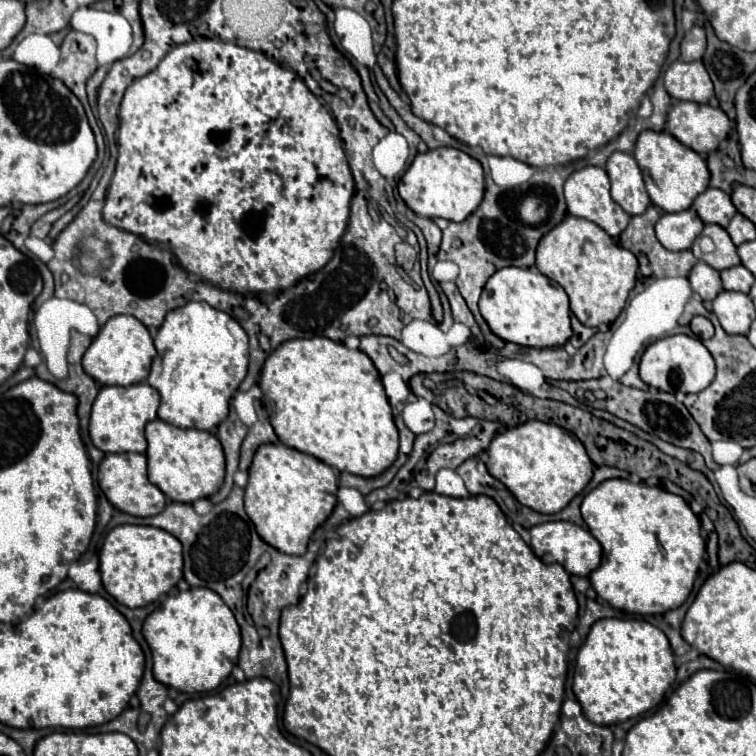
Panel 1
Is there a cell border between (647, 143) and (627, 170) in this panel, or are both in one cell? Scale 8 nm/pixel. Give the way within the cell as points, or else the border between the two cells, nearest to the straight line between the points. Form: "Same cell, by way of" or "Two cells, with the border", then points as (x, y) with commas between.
Two cells, with the border (631, 153), (632, 156), (635, 158), (635, 161), (637, 161), (637, 165), (639, 166), (641, 173), (643, 174), (645, 189), (649, 194), (651, 204)

